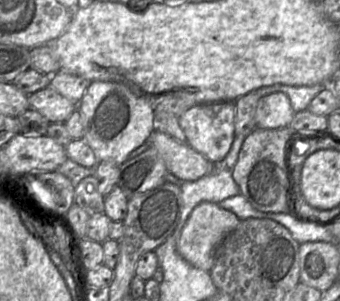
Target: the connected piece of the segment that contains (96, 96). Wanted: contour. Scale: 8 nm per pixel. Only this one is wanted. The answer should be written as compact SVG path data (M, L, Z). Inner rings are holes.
M92 81L77 105L84 126L83 139L93 150L98 162L114 161L121 165L134 149L143 144L156 129L154 104L135 95L120 82Z

